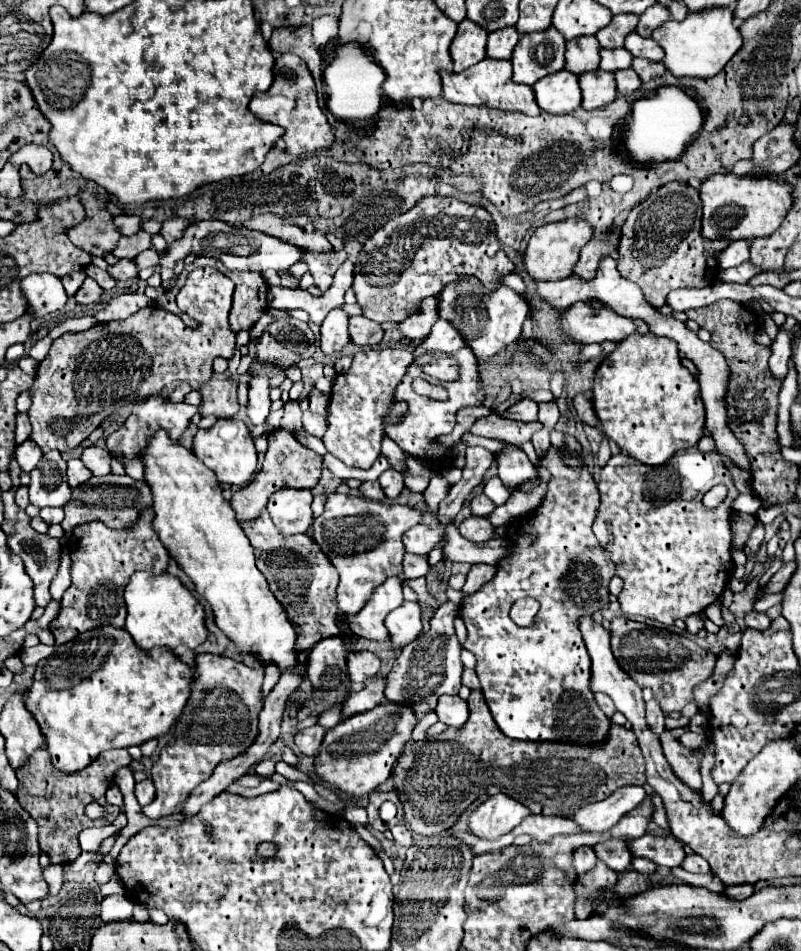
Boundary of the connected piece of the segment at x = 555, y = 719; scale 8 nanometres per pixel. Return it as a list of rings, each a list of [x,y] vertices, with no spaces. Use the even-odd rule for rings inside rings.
[[[564,435],[564,445],[560,449],[556,447],[550,447],[548,453],[540,459],[540,465],[536,467],[536,471],[540,469],[548,469],[550,471],[550,481],[548,481],[548,491],[544,495],[544,499],[540,501],[540,505],[528,513],[528,515],[522,515],[522,517],[516,517],[512,519],[508,525],[506,525],[506,539],[508,539],[508,555],[498,563],[498,571],[496,575],[492,577],[492,581],[488,581],[480,591],[468,595],[462,599],[460,603],[460,617],[468,629],[468,639],[464,643],[464,649],[472,651],[474,657],[476,657],[476,675],[480,679],[480,685],[482,685],[482,693],[486,697],[486,703],[492,711],[492,717],[494,721],[498,723],[500,731],[512,739],[532,739],[532,741],[602,741],[606,737],[606,731],[608,731],[608,717],[600,711],[600,707],[596,705],[594,701],[594,695],[590,691],[590,657],[586,653],[586,647],[584,647],[584,641],[582,641],[582,635],[578,631],[578,621],[582,615],[594,615],[596,611],[604,609],[608,603],[610,603],[610,591],[608,591],[608,585],[610,585],[610,579],[614,577],[616,573],[616,567],[614,567],[614,561],[610,559],[610,553],[598,543],[598,539],[594,537],[592,533],[592,523],[598,515],[598,509],[600,509],[600,493],[598,493],[598,487],[596,487],[596,481],[592,477],[592,473],[588,471],[586,465],[582,467],[570,467],[564,463],[564,455],[566,453],[578,453],[578,457],[582,459],[582,447],[578,443],[578,439],[574,435]],[[526,597],[532,597],[540,603],[540,611],[538,615],[534,617],[534,623],[530,627],[516,627],[516,623],[510,619],[510,607],[514,605],[514,601],[518,599],[526,599]]]

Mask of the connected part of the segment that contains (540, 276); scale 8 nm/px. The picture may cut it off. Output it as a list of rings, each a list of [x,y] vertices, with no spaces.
[[[568,219],[568,221],[558,221],[558,223],[538,227],[528,241],[526,253],[522,255],[526,273],[534,281],[560,281],[560,279],[570,277],[578,261],[582,245],[586,245],[590,237],[592,237],[592,227],[578,219]]]

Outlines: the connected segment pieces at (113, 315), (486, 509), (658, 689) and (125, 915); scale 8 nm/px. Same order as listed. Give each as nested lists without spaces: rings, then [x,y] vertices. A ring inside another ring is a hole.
[[[130,293],[130,295],[118,295],[114,299],[110,299],[106,303],[104,309],[94,313],[94,319],[98,323],[108,323],[114,319],[126,319],[130,315],[134,315],[138,309],[150,305],[152,301],[146,295],[138,295],[138,293]]]
[[[474,495],[470,499],[470,509],[474,515],[480,515],[480,517],[488,517],[492,511],[494,511],[494,503],[486,497],[486,495]]]
[[[616,617],[610,623],[610,635],[612,635],[612,653],[618,661],[618,665],[644,689],[650,687],[654,691],[656,701],[660,703],[664,713],[682,711],[682,707],[692,701],[692,689],[702,683],[706,677],[710,677],[714,669],[716,655],[708,649],[702,649],[698,643],[678,637],[666,629],[650,627],[646,623],[636,623],[624,617]],[[662,683],[670,683],[674,689],[672,697],[666,697],[662,693]]]
[[[108,895],[102,901],[102,921],[128,921],[132,919],[132,909],[134,903],[126,895]]]

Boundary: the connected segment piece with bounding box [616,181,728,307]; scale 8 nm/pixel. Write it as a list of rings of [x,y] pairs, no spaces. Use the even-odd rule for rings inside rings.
[[[672,181],[652,193],[644,201],[644,211],[640,209],[640,205],[630,211],[626,223],[622,225],[622,235],[618,243],[618,271],[624,279],[634,281],[642,289],[644,299],[650,305],[662,307],[666,303],[666,295],[674,289],[702,289],[714,283],[714,273],[718,271],[714,253],[718,253],[720,247],[726,247],[728,241],[702,239],[700,219],[702,203],[698,191],[678,181]],[[668,221],[686,223],[682,223],[682,229],[670,229],[670,239],[656,239],[658,225],[664,225]]]

